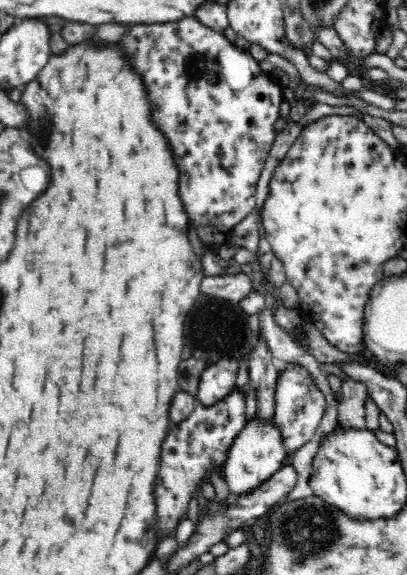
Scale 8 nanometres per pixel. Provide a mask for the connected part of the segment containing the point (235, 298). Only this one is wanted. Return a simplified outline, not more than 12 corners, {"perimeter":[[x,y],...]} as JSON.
{"perimeter":[[249,274],[204,277],[205,295],[239,303],[253,290]]}

